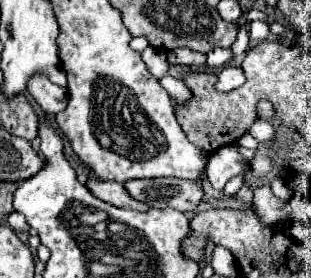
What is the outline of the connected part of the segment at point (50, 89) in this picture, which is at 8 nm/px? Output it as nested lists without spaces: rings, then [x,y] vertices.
[[[34,73],[28,81],[26,91],[38,101],[44,113],[56,115],[66,109],[66,89],[60,89],[58,85],[50,83],[50,79],[42,73]]]

